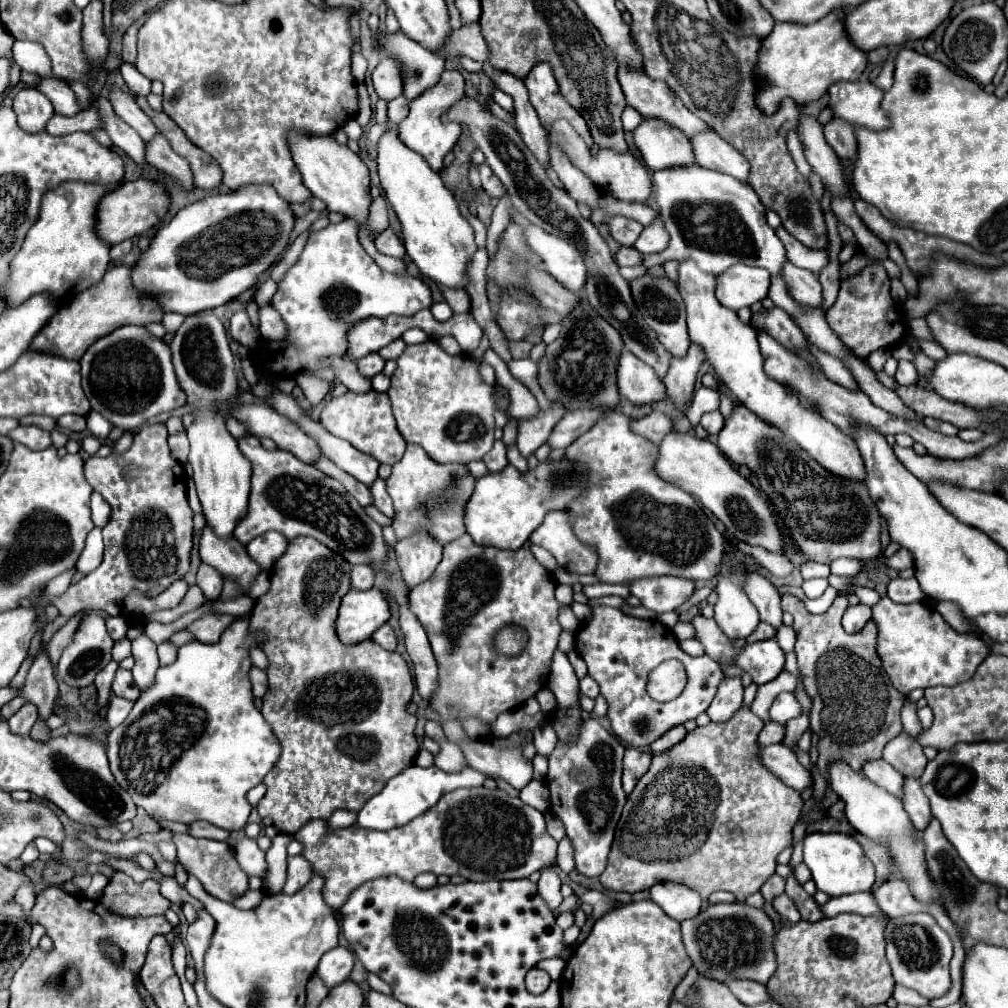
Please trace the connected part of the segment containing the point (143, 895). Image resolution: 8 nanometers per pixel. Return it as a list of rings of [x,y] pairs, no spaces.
[[[115,872],[111,876],[99,902],[111,914],[125,918],[165,914],[165,910],[171,906],[171,902],[161,896],[159,884],[155,880],[145,880],[137,884],[125,872]]]

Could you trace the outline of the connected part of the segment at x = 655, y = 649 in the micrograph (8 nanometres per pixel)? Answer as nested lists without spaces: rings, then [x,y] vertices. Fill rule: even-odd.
[[[591,606],[591,616],[587,620],[583,620],[579,624],[579,630],[575,632],[575,652],[585,660],[587,668],[589,668],[589,676],[599,684],[601,688],[601,696],[607,700],[609,710],[607,710],[607,718],[611,720],[613,732],[629,746],[649,746],[653,740],[657,740],[665,730],[683,724],[687,720],[697,718],[701,712],[705,712],[717,692],[719,682],[723,680],[723,670],[717,662],[713,662],[709,656],[701,656],[701,658],[693,658],[689,654],[685,654],[679,648],[677,638],[673,636],[671,628],[667,628],[665,624],[661,624],[659,620],[641,620],[641,618],[633,618],[629,614],[623,614],[621,610],[613,608],[613,606]],[[665,660],[679,660],[685,666],[687,672],[687,686],[685,690],[671,702],[657,702],[653,700],[645,686],[647,686],[647,676],[653,668],[657,668],[661,662]]]

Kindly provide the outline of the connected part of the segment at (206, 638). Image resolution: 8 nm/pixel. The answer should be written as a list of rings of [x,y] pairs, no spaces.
[[[209,614],[205,618],[195,620],[187,630],[195,634],[199,642],[217,642],[219,636],[233,624],[235,616],[229,614]]]

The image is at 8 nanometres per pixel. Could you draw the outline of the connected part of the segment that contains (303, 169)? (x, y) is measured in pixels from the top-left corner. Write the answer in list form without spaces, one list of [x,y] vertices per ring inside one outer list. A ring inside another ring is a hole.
[[[297,132],[289,134],[289,146],[293,160],[303,176],[303,184],[311,190],[311,194],[327,204],[329,212],[337,212],[347,220],[353,220],[359,230],[367,230],[365,224],[369,222],[369,170],[363,160],[353,154],[347,146],[337,144],[333,136],[327,138],[311,138]]]

